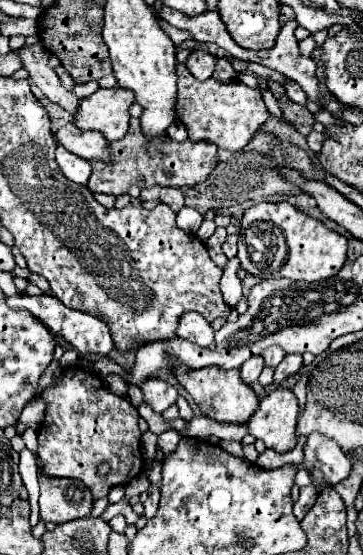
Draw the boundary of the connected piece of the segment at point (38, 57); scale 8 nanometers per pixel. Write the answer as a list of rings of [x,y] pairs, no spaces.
[[[37,42],[33,46],[23,46],[19,50],[19,54],[23,56],[23,68],[29,70],[31,80],[35,82],[35,86],[57,106],[61,106],[63,110],[75,114],[77,106],[79,106],[79,98],[73,92],[67,92],[57,74],[53,72],[53,68],[49,66],[49,54],[47,50]]]

